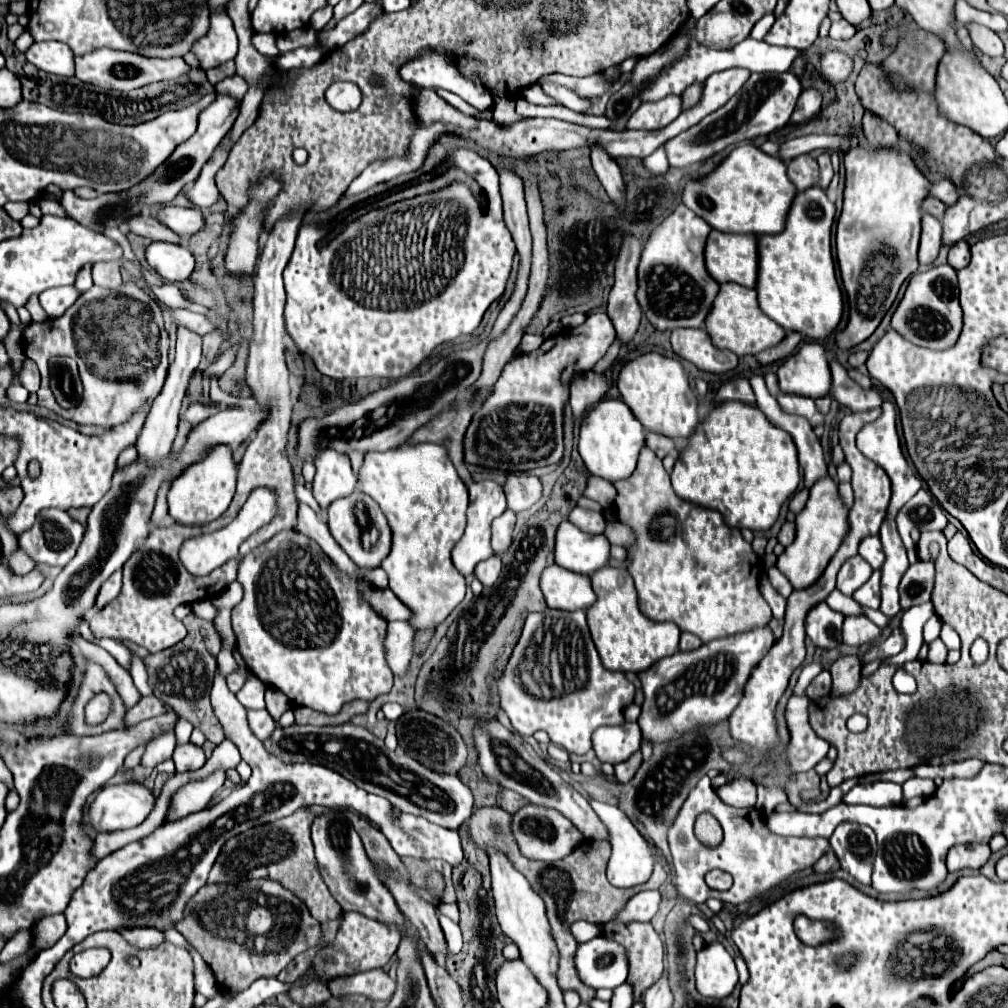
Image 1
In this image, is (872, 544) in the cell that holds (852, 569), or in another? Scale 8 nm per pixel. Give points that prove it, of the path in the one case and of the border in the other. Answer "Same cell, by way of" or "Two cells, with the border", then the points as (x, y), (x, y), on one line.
Two cells, with the border (858, 555), (861, 556), (861, 558), (863, 558), (863, 560), (865, 560), (865, 562), (867, 562), (867, 564), (869, 564), (869, 566), (874, 571)

